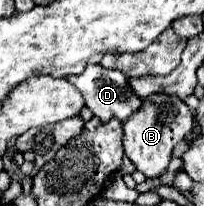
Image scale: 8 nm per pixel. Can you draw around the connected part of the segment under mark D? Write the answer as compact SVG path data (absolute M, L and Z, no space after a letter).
M90 65L90 67L86 67L86 71L84 71L82 75L70 75L68 81L70 81L74 87L80 89L80 93L82 93L84 99L86 99L86 107L88 107L102 123L108 123L108 121L114 119L114 117L124 123L134 111L138 111L138 109L144 105L144 99L138 97L138 95L132 91L132 87L130 87L128 79L126 79L126 75L124 75L122 71L118 71L118 69L106 69L106 67L102 67L102 65Z

